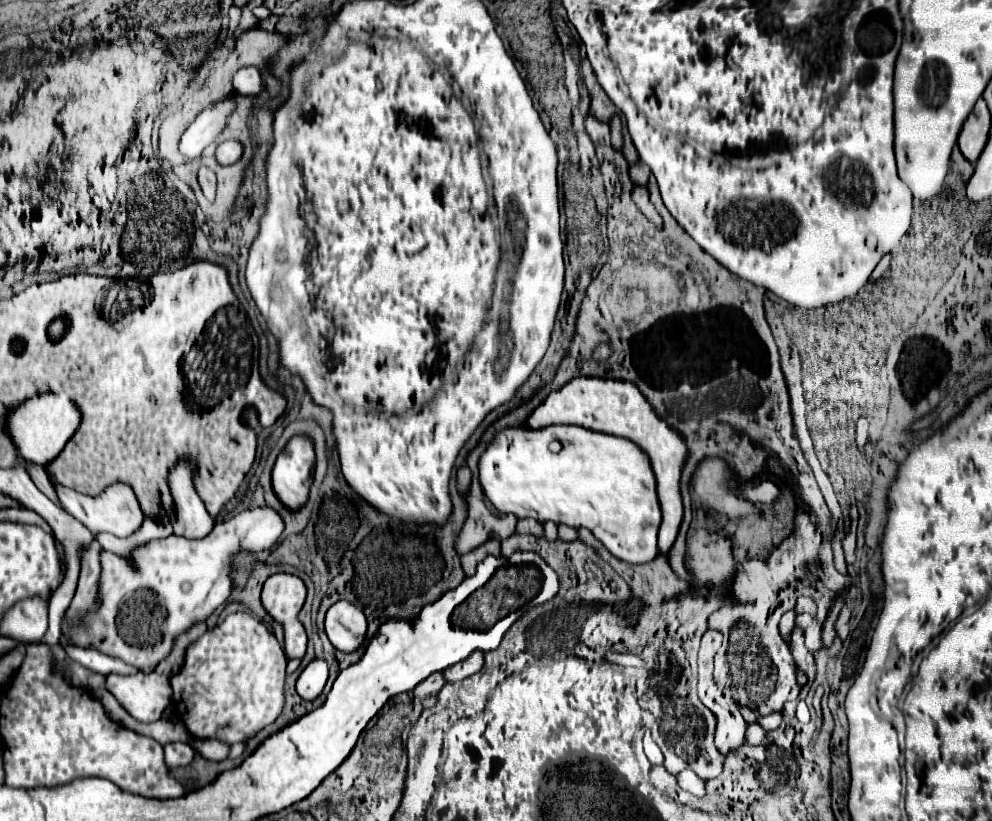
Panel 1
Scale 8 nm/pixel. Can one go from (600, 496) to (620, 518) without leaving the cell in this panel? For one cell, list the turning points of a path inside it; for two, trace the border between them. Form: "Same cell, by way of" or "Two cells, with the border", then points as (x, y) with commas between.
Same cell, by way of (608, 510)

